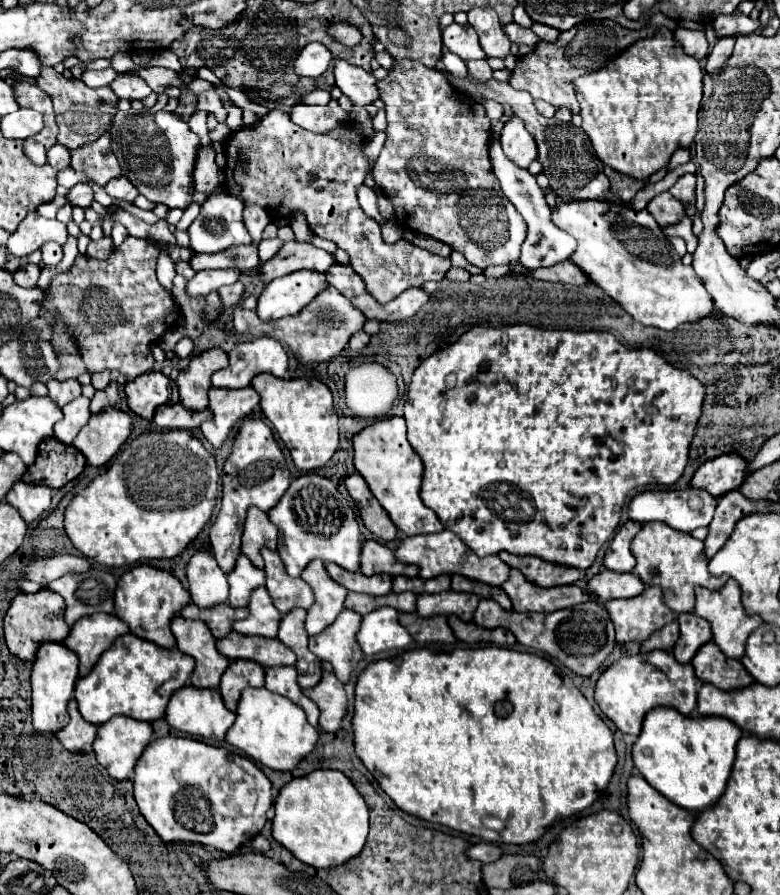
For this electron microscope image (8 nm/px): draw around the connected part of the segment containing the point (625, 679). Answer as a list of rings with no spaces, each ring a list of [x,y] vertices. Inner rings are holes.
[[[654,650],[636,656],[622,656],[608,666],[596,682],[596,704],[624,734],[638,736],[646,712],[656,706],[676,708],[682,714],[692,714],[696,708],[700,680],[694,674],[692,664],[678,664],[672,652]]]

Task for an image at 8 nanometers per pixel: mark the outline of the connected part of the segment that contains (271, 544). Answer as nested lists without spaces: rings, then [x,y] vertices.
[[[254,506],[248,508],[242,532],[242,554],[246,554],[256,568],[264,568],[260,548],[268,546],[270,550],[276,550],[276,542],[278,528],[268,520],[268,514]]]

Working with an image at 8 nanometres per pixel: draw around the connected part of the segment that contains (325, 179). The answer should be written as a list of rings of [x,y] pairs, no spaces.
[[[272,110],[262,118],[260,136],[252,128],[242,128],[234,132],[232,138],[228,140],[228,168],[224,172],[226,174],[224,188],[228,194],[238,196],[240,200],[252,200],[260,204],[270,214],[274,214],[274,220],[290,218],[298,210],[304,212],[310,230],[320,238],[336,242],[336,246],[350,256],[350,266],[366,282],[366,288],[372,292],[372,296],[380,304],[388,304],[406,288],[412,286],[420,288],[428,280],[442,280],[452,264],[450,260],[440,258],[428,250],[422,250],[406,240],[398,240],[396,244],[386,244],[382,240],[380,224],[364,214],[356,198],[356,188],[364,182],[368,174],[368,162],[362,156],[362,148],[364,148],[362,130],[358,130],[358,126],[346,126],[330,134],[314,134],[298,128],[290,120],[290,116],[284,114],[282,110]]]

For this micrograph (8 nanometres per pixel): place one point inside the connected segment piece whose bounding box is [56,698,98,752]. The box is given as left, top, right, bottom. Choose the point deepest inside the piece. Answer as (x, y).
(78, 735)

